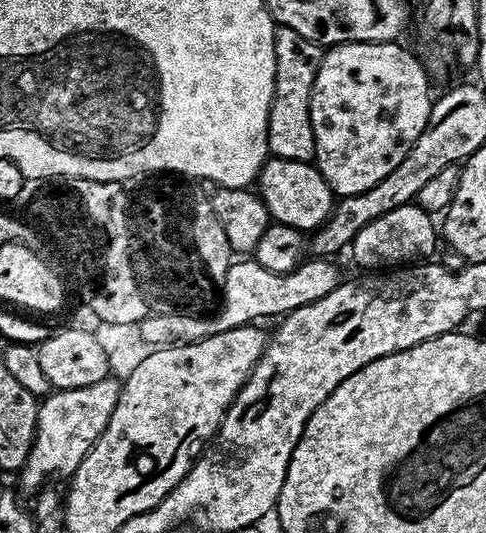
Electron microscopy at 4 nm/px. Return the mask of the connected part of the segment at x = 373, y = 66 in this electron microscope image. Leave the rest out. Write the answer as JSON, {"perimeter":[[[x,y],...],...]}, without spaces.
{"perimeter":[[[399,41],[394,42],[343,42],[340,46],[329,46],[324,50],[324,59],[318,68],[318,76],[314,76],[314,88],[310,96],[310,124],[314,128],[314,144],[316,145],[316,157],[314,164],[320,169],[320,174],[326,180],[326,184],[332,189],[333,195],[340,198],[349,198],[358,192],[366,192],[366,188],[374,188],[378,180],[386,180],[398,164],[410,152],[414,140],[422,136],[422,128],[426,128],[426,120],[432,111],[433,95],[428,95],[428,74],[424,66],[408,50],[400,47]]]}

